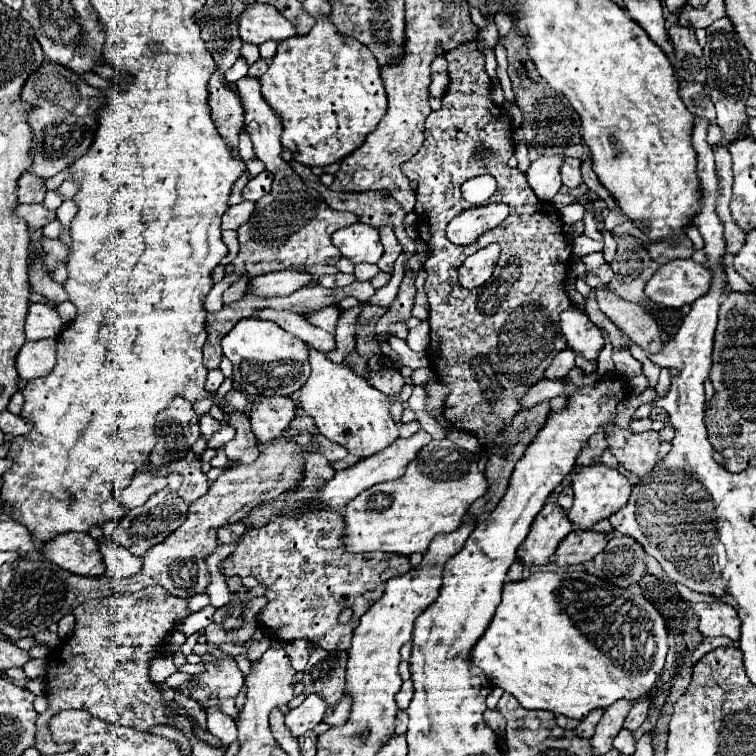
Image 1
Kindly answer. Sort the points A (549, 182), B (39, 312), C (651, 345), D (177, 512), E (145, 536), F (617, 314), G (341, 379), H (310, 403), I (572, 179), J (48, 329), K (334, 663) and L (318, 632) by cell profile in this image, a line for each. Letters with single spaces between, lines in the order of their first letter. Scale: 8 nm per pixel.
A
B J
C F
D E
G H
I
K
L

